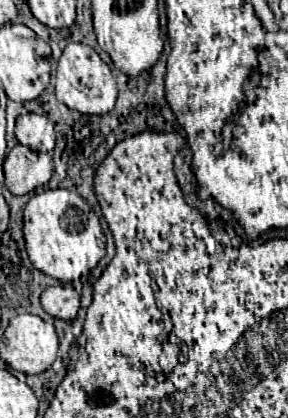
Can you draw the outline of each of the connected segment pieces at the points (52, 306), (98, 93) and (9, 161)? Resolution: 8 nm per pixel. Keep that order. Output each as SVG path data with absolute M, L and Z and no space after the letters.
M58 284L58 286L50 286L48 290L44 290L42 294L42 306L44 310L54 316L54 318L62 318L62 320L72 320L78 314L80 308L80 296L78 292L70 286L70 284Z
M72 42L64 48L58 70L56 70L56 98L64 102L70 110L78 110L82 114L108 114L114 108L118 90L116 80L108 64L98 56L94 48L84 42Z
M16 144L8 152L3 170L6 188L12 194L34 192L50 180L50 172L53 173L54 169L53 159L46 153L36 153L22 144Z

